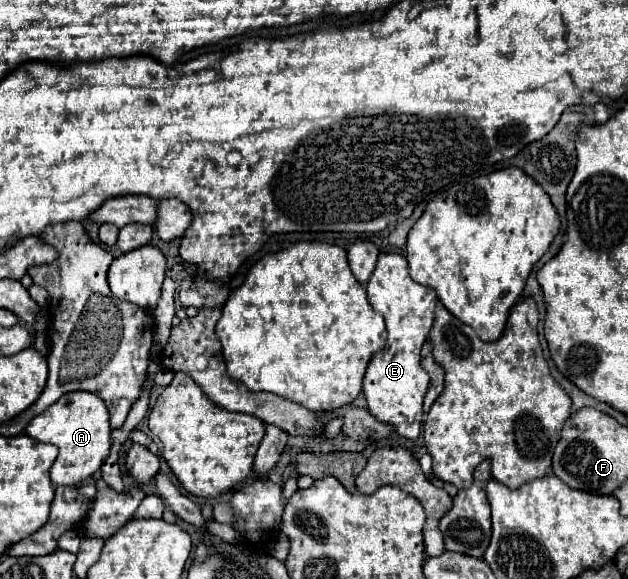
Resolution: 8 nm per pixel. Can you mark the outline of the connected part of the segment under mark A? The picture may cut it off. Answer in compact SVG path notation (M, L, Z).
M69 392L61 396L53 406L49 406L49 410L29 422L27 434L39 442L55 444L59 448L59 456L51 468L51 482L55 486L75 486L91 478L111 450L109 410L93 392Z

